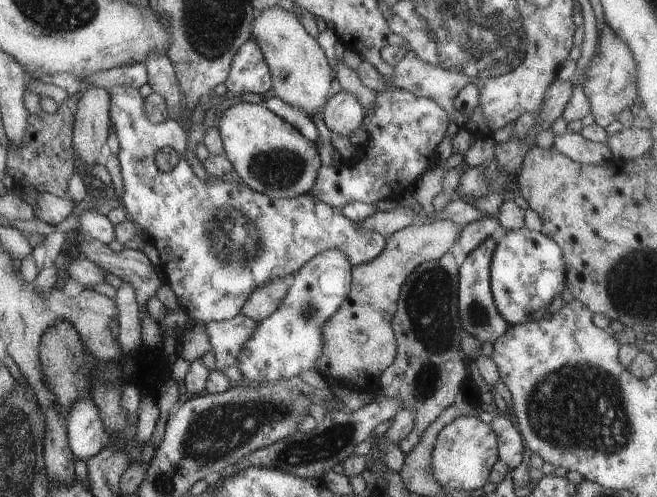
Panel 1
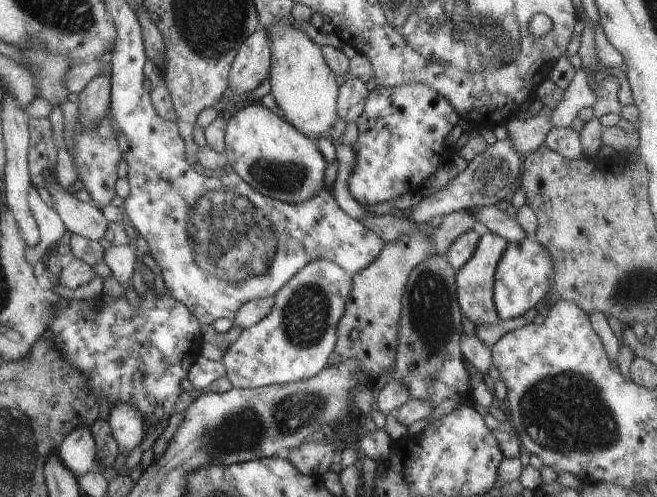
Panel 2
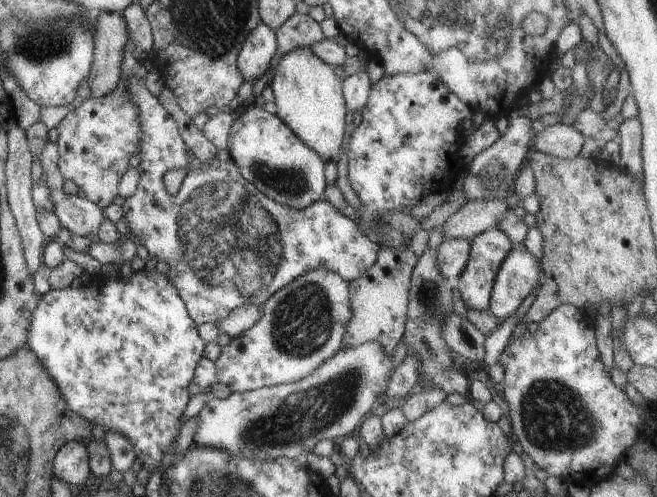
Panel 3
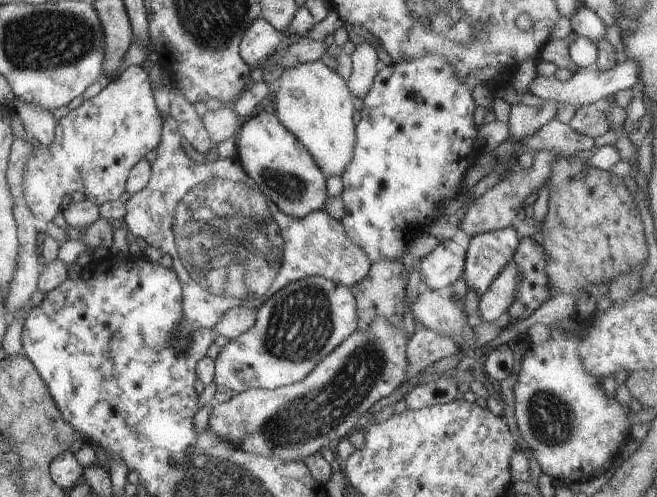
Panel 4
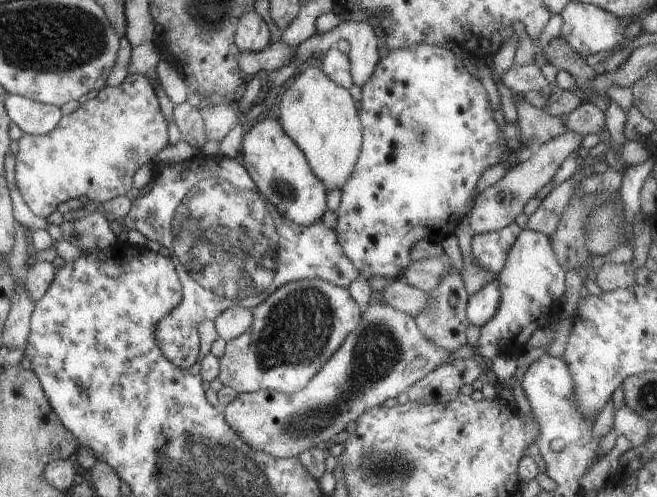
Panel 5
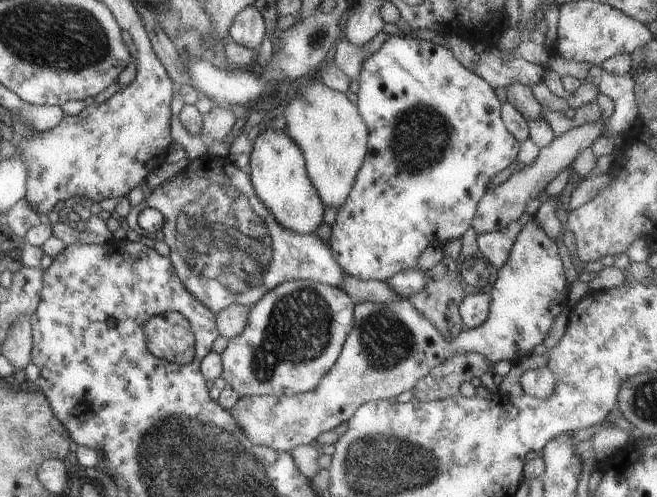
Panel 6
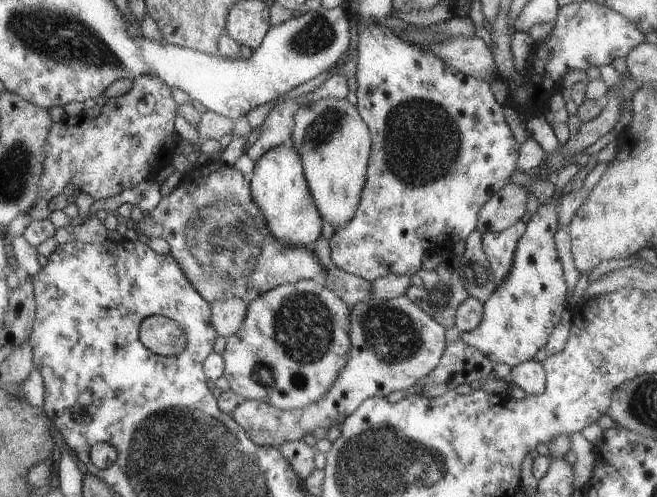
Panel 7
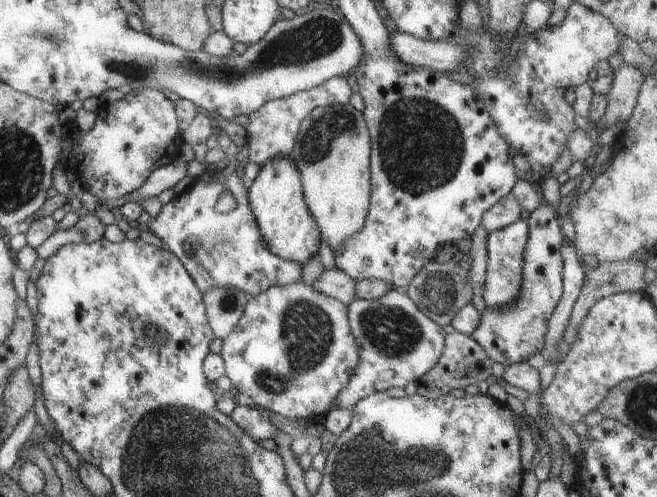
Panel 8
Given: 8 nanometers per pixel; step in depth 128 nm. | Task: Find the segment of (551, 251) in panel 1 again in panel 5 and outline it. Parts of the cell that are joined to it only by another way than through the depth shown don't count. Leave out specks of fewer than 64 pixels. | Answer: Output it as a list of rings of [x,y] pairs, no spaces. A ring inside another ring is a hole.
[[[497,281],[485,284],[480,290],[467,298],[465,316],[471,325],[483,326],[489,318],[493,317],[499,305],[499,290]]]

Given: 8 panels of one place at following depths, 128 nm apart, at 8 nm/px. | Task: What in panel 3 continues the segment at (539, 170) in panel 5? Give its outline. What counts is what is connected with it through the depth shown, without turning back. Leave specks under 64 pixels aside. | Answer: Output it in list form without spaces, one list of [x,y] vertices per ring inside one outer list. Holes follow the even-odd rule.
[[[505,197],[488,201],[485,199],[467,200],[444,221],[442,235],[448,239],[471,241],[480,232],[496,227],[497,221],[509,211],[504,199]]]

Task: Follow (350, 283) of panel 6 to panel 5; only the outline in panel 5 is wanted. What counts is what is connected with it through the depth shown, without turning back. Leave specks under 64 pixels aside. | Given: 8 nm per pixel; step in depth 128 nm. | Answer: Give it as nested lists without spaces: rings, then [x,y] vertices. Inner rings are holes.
[[[393,279],[381,290],[381,300],[394,310],[415,317],[425,306],[427,296],[425,296],[425,292],[407,286],[402,280]]]

